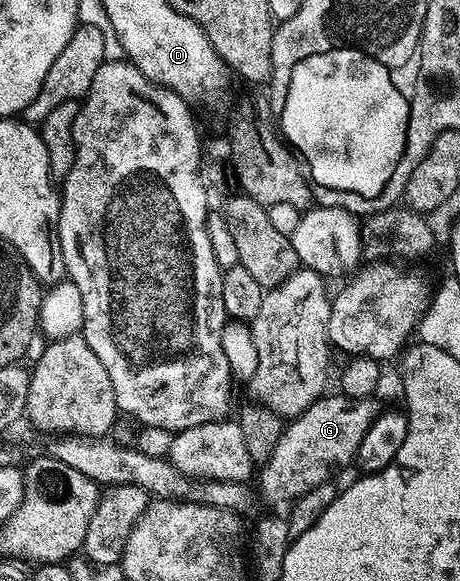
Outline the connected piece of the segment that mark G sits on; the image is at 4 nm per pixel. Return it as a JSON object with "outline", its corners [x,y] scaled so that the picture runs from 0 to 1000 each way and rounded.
{"outline":[[[707,678],[654,716],[628,721],[615,731],[615,744],[593,780],[563,807],[567,850],[591,867],[624,869],[683,843],[693,833],[715,831],[737,806],[772,793],[774,776],[778,768],[787,768],[796,740],[804,740],[820,719],[817,692],[809,685],[763,688],[746,678]]]}

